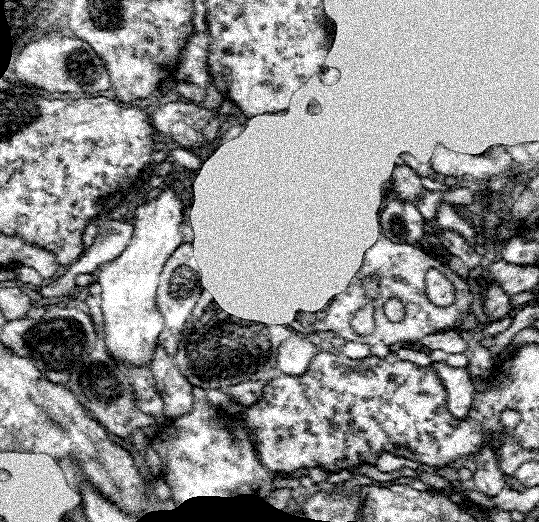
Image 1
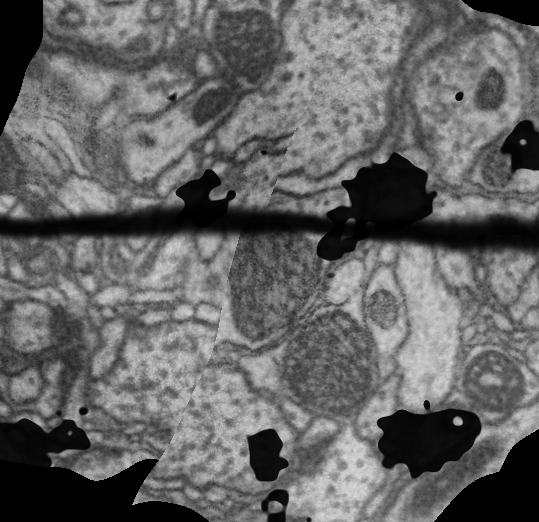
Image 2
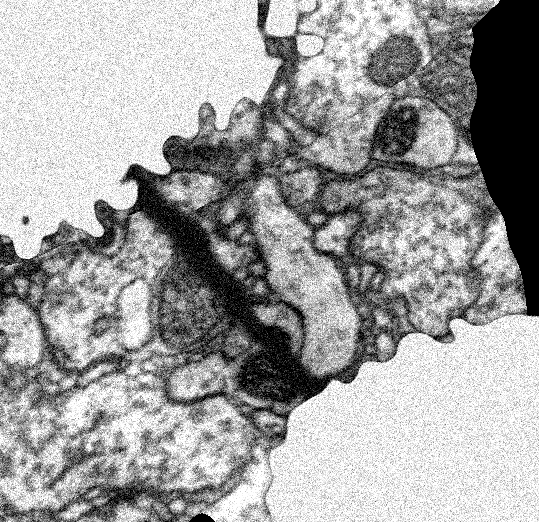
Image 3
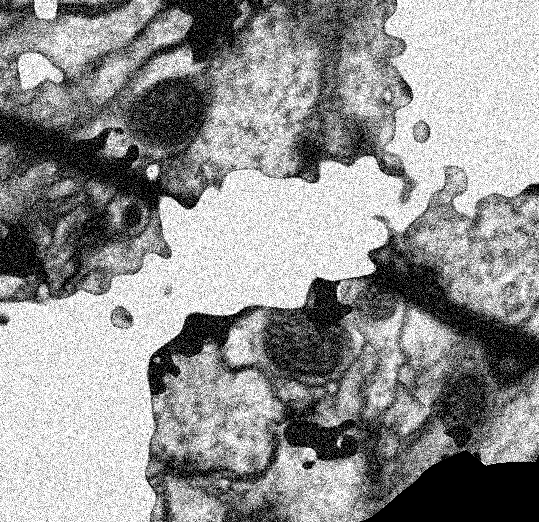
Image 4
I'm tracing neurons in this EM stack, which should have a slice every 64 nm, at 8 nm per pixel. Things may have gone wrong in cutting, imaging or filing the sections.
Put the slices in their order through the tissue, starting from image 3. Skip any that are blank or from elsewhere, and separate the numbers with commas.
3, 4, 1, 2

